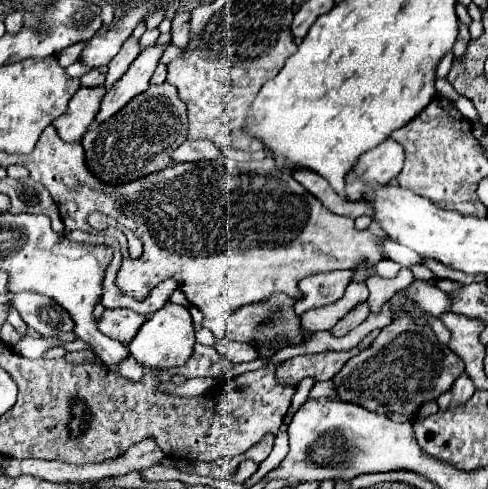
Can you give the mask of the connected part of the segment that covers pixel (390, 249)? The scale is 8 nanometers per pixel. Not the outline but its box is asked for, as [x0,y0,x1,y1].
[378,236,420,266]

